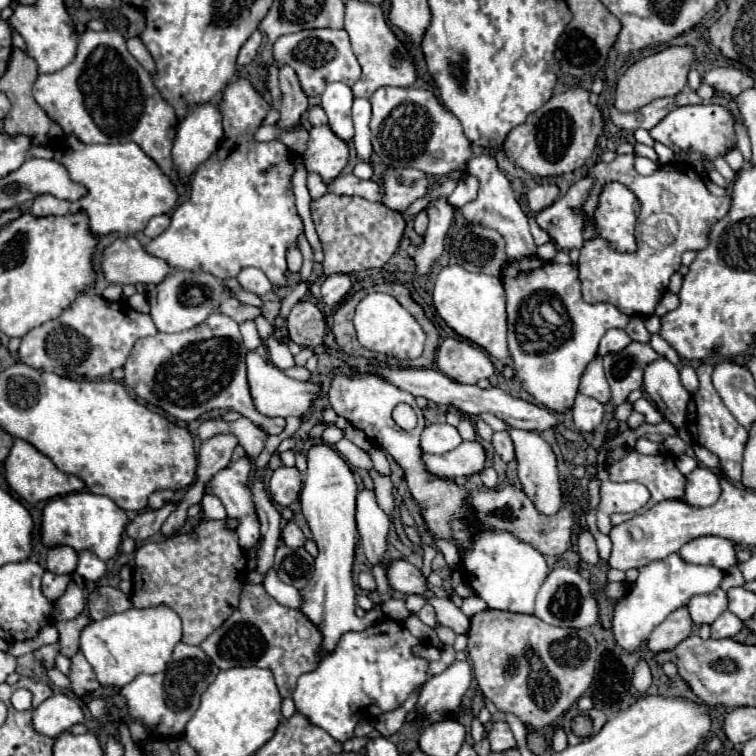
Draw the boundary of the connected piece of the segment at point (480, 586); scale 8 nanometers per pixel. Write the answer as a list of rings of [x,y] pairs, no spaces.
[[[481,532],[473,540],[473,550],[465,554],[463,560],[463,580],[473,586],[477,596],[485,600],[489,608],[533,614],[535,596],[549,574],[545,558],[537,550],[525,546],[525,542],[517,542],[517,538],[513,538],[511,534]]]

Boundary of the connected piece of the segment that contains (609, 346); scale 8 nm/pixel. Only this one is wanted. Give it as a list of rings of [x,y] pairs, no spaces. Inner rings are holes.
[[[613,328],[609,330],[601,344],[599,344],[599,356],[605,356],[605,354],[611,354],[611,352],[617,352],[617,350],[623,350],[627,344],[631,342],[631,338],[627,336],[625,330],[619,330],[619,328]]]

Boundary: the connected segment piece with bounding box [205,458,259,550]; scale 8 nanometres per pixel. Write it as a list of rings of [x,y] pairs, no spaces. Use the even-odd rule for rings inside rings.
[[[239,458],[231,462],[227,468],[213,474],[211,480],[205,484],[205,492],[217,496],[231,518],[241,520],[237,536],[239,536],[239,546],[243,550],[249,550],[259,540],[259,522],[255,504],[251,500],[249,472],[251,472],[249,460]]]

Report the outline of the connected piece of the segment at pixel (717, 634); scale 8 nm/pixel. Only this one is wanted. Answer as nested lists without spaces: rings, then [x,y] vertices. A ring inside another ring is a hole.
[[[723,612],[723,614],[711,624],[711,638],[731,638],[731,636],[735,636],[741,628],[743,628],[743,622],[741,622],[735,614]]]

